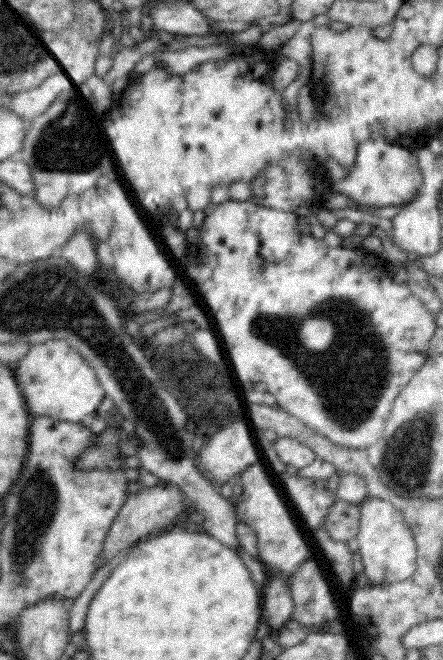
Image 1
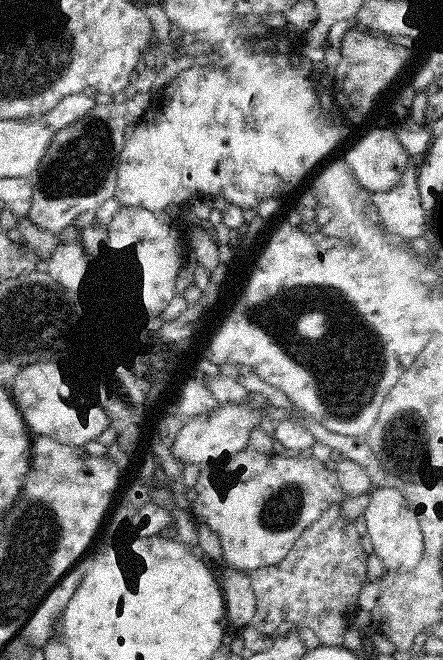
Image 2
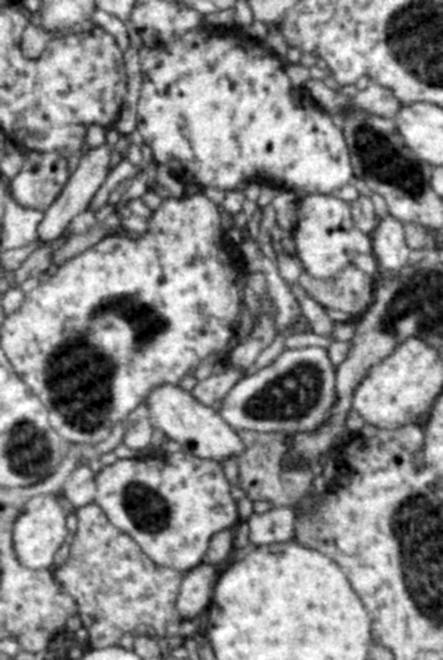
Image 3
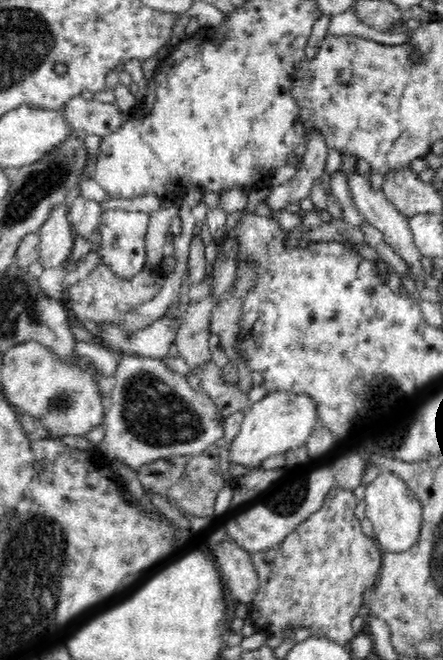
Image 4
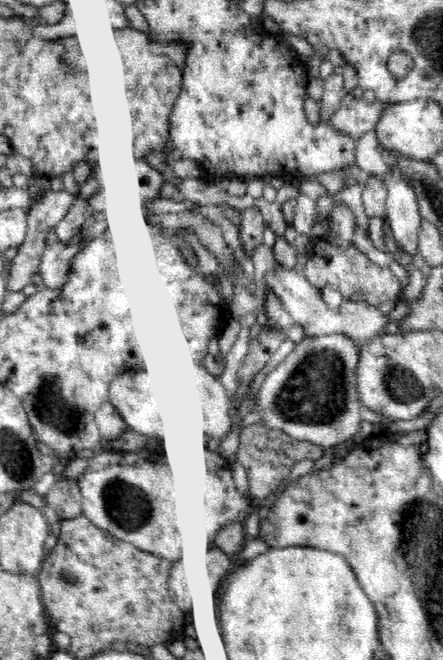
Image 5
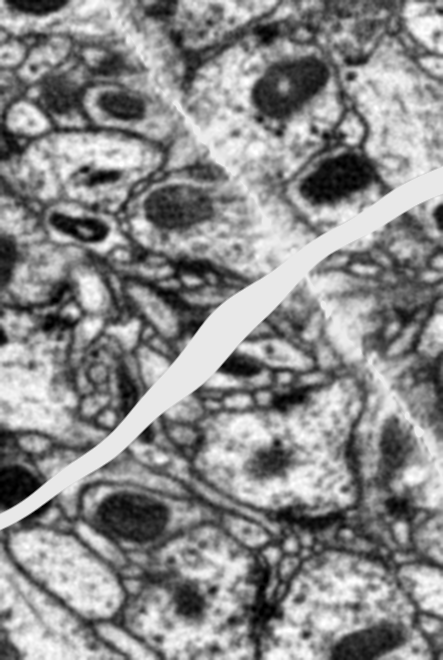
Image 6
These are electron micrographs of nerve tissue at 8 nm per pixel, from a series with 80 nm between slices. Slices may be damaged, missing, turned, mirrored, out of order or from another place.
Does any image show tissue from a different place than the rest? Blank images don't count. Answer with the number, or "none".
6

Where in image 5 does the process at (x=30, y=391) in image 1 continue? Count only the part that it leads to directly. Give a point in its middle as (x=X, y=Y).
(x=398, y=373)

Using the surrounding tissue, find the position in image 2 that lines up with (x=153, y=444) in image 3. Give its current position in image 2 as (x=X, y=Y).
(x=277, y=439)

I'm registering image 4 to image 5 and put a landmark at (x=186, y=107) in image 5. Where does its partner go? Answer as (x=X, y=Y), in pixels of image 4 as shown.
(x=275, y=113)

